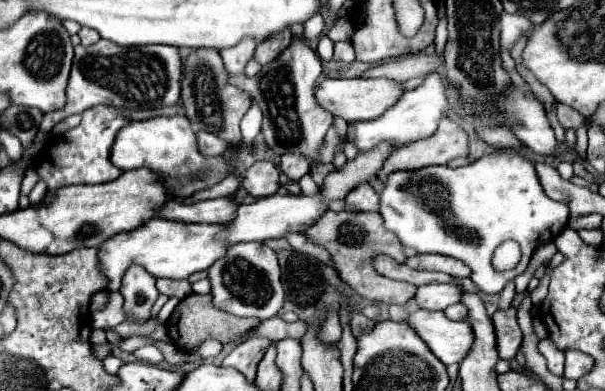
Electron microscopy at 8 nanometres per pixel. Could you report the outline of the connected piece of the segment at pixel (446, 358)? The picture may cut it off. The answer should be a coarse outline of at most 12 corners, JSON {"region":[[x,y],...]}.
{"region":[[418,310],[406,318],[446,366],[474,342],[466,320]]}

